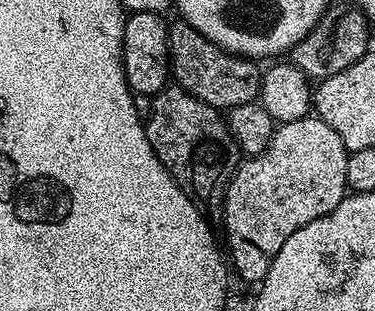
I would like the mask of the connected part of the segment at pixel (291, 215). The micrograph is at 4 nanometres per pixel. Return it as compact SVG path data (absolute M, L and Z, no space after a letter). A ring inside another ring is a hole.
M308 115L296 121L284 121L276 128L273 139L265 151L248 156L236 169L231 181L227 184L227 194L223 197L223 229L227 232L225 249L229 254L230 264L247 281L262 282L267 273L265 259L270 259L281 251L285 239L293 235L293 231L301 231L305 223L313 223L313 219L321 219L321 215L329 215L337 203L348 196L345 179L345 163L348 149L341 143L341 135L329 127L317 115Z

